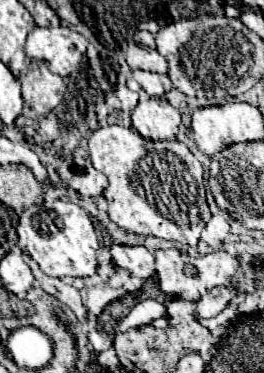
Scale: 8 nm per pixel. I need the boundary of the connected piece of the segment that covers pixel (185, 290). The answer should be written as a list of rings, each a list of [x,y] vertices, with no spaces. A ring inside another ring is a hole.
[[[159,249],[155,251],[155,269],[159,277],[159,287],[163,293],[177,297],[177,299],[189,299],[197,301],[203,291],[215,285],[227,285],[237,269],[237,259],[225,251],[217,251],[205,257],[189,257],[177,249]]]

